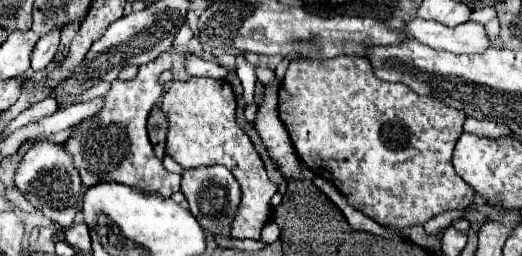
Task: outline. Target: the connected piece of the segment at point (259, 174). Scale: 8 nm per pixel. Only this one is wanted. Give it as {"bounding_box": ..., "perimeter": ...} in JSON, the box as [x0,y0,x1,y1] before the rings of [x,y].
{"bounding_box":[160,78,278,240],"perimeter":[[[190,78],[188,82],[172,82],[162,96],[160,108],[170,120],[166,138],[168,156],[172,156],[186,170],[214,164],[226,166],[242,188],[242,202],[231,224],[231,236],[260,240],[262,228],[270,222],[270,200],[278,192],[278,186],[270,182],[252,140],[236,124],[236,96],[232,92],[232,86],[226,80],[214,78]]]}

